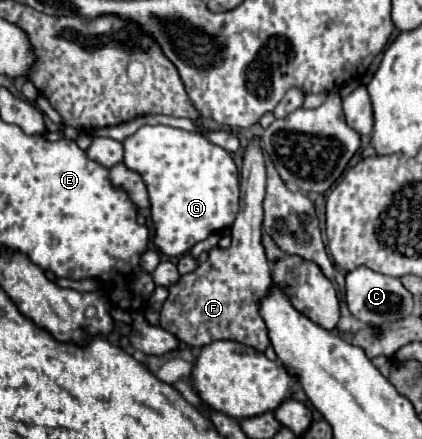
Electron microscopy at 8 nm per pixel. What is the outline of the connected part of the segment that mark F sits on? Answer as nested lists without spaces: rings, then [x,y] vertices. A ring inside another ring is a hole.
[[[253,139],[243,155],[241,167],[241,209],[233,223],[233,241],[229,247],[213,247],[207,261],[183,275],[171,289],[161,307],[159,327],[173,333],[189,347],[201,349],[213,341],[237,341],[257,351],[269,345],[267,327],[257,311],[257,299],[269,291],[271,267],[261,243],[263,229],[263,197],[265,197],[265,161],[261,145]]]

